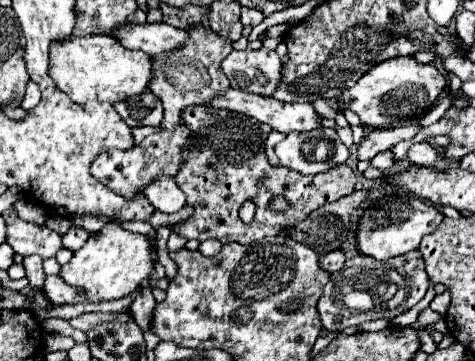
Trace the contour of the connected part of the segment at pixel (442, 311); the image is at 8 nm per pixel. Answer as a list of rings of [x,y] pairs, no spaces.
[[[443,292],[443,294],[435,296],[435,300],[431,302],[431,308],[433,308],[439,316],[445,316],[445,314],[447,314],[447,308],[449,308],[449,292]]]

